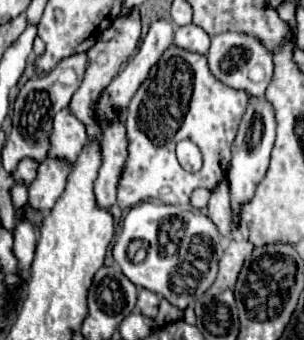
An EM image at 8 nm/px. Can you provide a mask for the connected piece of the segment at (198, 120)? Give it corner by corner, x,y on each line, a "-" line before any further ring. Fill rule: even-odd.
171,44
157,62
157,70
149,72
149,78
141,84
127,108
129,154
117,184
119,208
127,210
151,198
187,206
193,188
213,188
217,180
225,178
225,168
229,168
231,144
247,102
245,92
233,92
233,88
225,88
209,76
207,56
185,52
-
179,140
193,140
199,146
203,168
197,174
189,174
179,166
175,158
175,144

